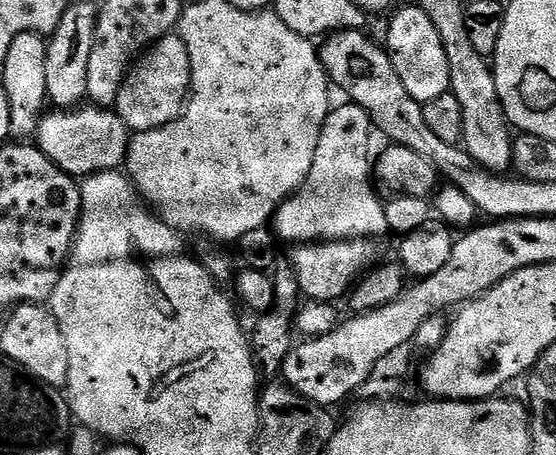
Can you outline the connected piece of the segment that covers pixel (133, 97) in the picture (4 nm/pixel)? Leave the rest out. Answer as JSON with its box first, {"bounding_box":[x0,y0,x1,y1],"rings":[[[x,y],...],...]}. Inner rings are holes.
{"bounding_box":[114,34,190,133],"rings":[[[172,34],[151,45],[131,65],[131,70],[121,86],[121,94],[117,94],[114,111],[119,113],[119,117],[132,133],[164,128],[183,113],[190,87],[189,50],[185,50],[185,42],[178,34]]]}

